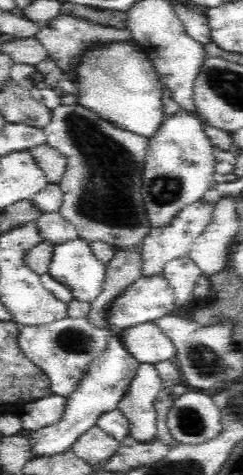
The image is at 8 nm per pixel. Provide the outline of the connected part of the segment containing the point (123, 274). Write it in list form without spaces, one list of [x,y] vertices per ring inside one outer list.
[[[138,247],[116,248],[112,258],[106,263],[106,280],[103,284],[101,295],[98,295],[91,302],[92,309],[89,315],[87,315],[87,318],[91,319],[91,322],[99,326],[109,326],[104,318],[105,309],[107,309],[112,299],[115,299],[115,296],[123,293],[128,285],[131,285],[136,279],[139,279],[139,276],[142,275],[142,265],[143,254],[139,251]]]

